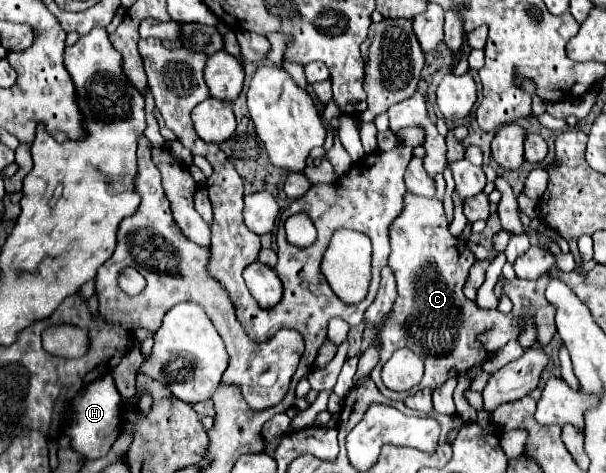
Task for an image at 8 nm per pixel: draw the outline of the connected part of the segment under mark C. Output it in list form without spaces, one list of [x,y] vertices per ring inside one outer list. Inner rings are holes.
[[[406,193],[402,213],[392,221],[389,237],[392,245],[390,267],[398,283],[398,299],[392,307],[392,315],[388,317],[388,321],[380,331],[380,339],[382,339],[380,363],[374,367],[370,375],[370,379],[376,383],[376,387],[384,397],[404,401],[408,395],[416,393],[418,389],[424,387],[436,389],[450,375],[458,373],[456,369],[460,363],[464,365],[468,363],[468,367],[472,367],[474,363],[484,361],[488,355],[498,353],[498,349],[502,349],[510,339],[518,339],[520,331],[514,331],[510,323],[514,317],[524,315],[524,309],[530,309],[530,313],[536,319],[538,343],[542,347],[556,333],[554,307],[550,307],[544,297],[548,275],[542,275],[536,281],[514,279],[504,283],[504,293],[510,297],[514,305],[510,315],[502,315],[498,309],[492,311],[478,309],[474,301],[464,297],[462,287],[466,283],[468,269],[474,265],[476,259],[470,253],[470,249],[448,231],[448,219],[442,201],[424,199],[414,193]],[[400,347],[410,347],[414,353],[418,353],[424,359],[426,365],[426,373],[420,385],[406,393],[388,389],[380,379],[382,365]]]

